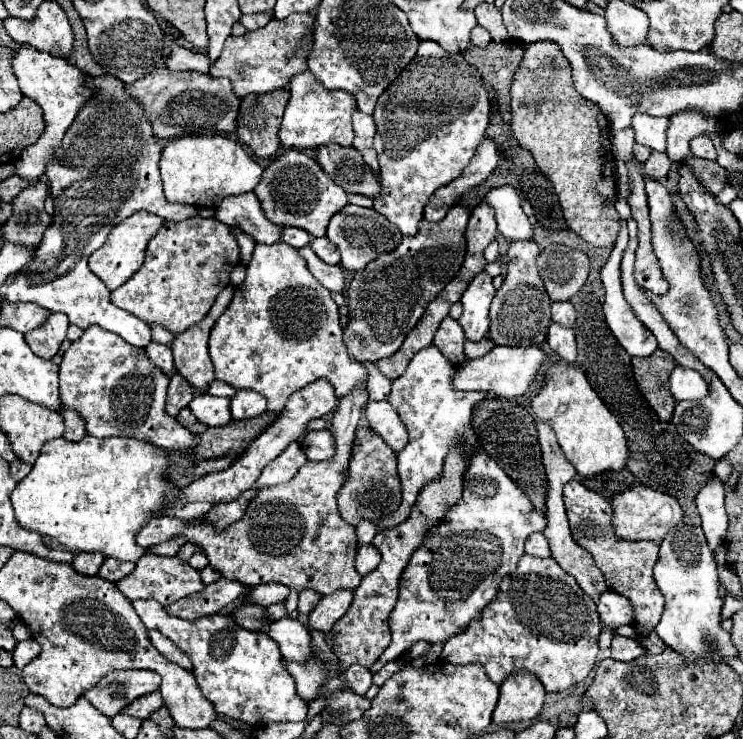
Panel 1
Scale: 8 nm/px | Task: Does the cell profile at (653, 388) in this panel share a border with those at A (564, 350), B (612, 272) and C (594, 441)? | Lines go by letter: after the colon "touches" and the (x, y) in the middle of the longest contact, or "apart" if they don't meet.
A: apart
B: touches (644, 356)
C: apart

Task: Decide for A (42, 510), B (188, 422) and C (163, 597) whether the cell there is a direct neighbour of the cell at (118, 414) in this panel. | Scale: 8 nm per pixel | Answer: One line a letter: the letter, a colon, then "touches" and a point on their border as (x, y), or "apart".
A: touches (128, 438)
B: touches (185, 428)
C: apart

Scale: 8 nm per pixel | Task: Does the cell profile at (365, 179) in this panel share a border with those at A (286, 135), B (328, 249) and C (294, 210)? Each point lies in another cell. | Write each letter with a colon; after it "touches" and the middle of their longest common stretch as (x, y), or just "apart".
A: touches (334, 142)
B: apart
C: touches (330, 177)

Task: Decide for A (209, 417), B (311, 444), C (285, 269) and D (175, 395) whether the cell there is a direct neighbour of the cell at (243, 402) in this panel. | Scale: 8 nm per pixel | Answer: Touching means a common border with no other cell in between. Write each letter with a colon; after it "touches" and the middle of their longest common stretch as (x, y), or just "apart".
A: touches (230, 409)
B: apart
C: touches (257, 393)
D: apart

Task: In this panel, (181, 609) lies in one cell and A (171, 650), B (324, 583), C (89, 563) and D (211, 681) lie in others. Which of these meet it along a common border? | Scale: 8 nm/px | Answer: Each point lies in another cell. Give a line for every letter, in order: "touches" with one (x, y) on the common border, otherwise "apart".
A: apart
B: touches (236, 580)
C: apart
D: touches (185, 618)

